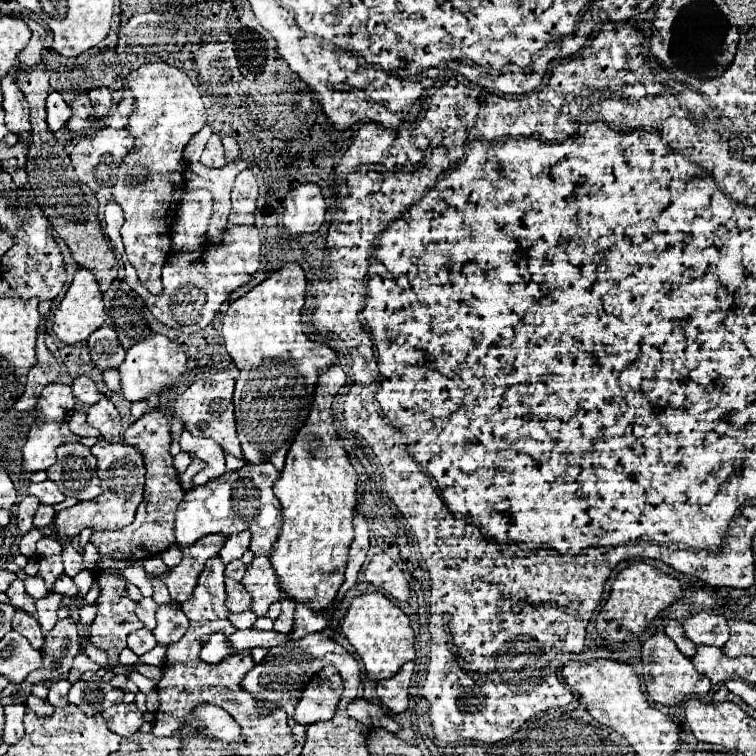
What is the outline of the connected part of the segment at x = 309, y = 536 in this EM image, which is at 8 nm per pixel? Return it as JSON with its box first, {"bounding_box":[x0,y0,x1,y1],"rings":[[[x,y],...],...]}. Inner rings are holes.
{"bounding_box":[270,363,356,609],"rings":[[[340,363],[330,365],[328,369],[322,369],[318,373],[318,383],[314,389],[314,401],[312,409],[308,413],[308,419],[304,421],[302,429],[298,431],[288,455],[286,463],[282,469],[280,479],[274,483],[274,495],[278,497],[282,505],[282,515],[284,515],[284,525],[280,531],[280,539],[276,541],[270,563],[274,571],[280,577],[282,591],[292,597],[294,601],[308,601],[314,609],[326,609],[332,607],[332,601],[344,581],[344,569],[346,569],[346,557],[344,553],[348,551],[353,538],[353,517],[354,507],[356,507],[356,471],[348,461],[348,455],[340,443],[340,437],[334,429],[334,417],[332,417],[332,401],[334,395],[340,391],[340,387],[346,383],[344,371]]]}

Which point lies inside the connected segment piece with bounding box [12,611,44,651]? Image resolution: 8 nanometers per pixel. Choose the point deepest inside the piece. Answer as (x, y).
(25, 624)

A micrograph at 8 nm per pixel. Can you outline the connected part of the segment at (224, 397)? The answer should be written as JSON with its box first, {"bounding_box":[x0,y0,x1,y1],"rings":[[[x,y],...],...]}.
{"bounding_box":[174,367,242,457],"rings":[[[230,367],[224,371],[218,371],[212,379],[206,381],[194,381],[184,393],[178,395],[174,409],[176,415],[182,419],[188,431],[196,433],[198,437],[212,437],[218,441],[226,453],[232,453],[236,457],[242,457],[240,443],[236,437],[236,425],[234,425],[234,405],[232,405],[232,393],[234,393],[234,383],[238,379],[238,369]]]}

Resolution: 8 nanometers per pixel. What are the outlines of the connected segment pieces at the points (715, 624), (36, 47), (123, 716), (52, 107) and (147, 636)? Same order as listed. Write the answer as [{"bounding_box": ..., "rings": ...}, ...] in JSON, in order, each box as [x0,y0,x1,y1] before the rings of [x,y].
[{"bounding_box":[684,611,730,647],"rings":[[[700,611],[686,621],[684,633],[696,645],[714,645],[714,647],[722,647],[730,637],[726,619],[706,611]]]},{"bounding_box":[18,15,46,67],"rings":[[[20,15],[21,19],[27,23],[32,36],[28,45],[18,55],[18,65],[20,67],[32,67],[42,61],[42,47],[44,46],[46,30],[36,21],[26,15]]]},{"bounding_box":[102,703,144,737],"rings":[[[116,703],[116,705],[110,705],[102,715],[106,717],[108,727],[114,733],[122,735],[122,737],[130,737],[144,723],[142,713],[140,713],[136,703]]]},{"bounding_box":[46,91,70,131],"rings":[[[52,91],[46,99],[46,109],[48,109],[48,127],[50,131],[58,131],[60,127],[66,125],[66,121],[70,119],[70,105],[62,99],[62,95],[58,91]]]},{"bounding_box":[128,627,156,655],"rings":[[[146,627],[134,631],[128,635],[128,647],[136,653],[136,655],[144,655],[148,653],[152,647],[156,645],[156,639],[152,635],[152,631],[148,631]]]}]

